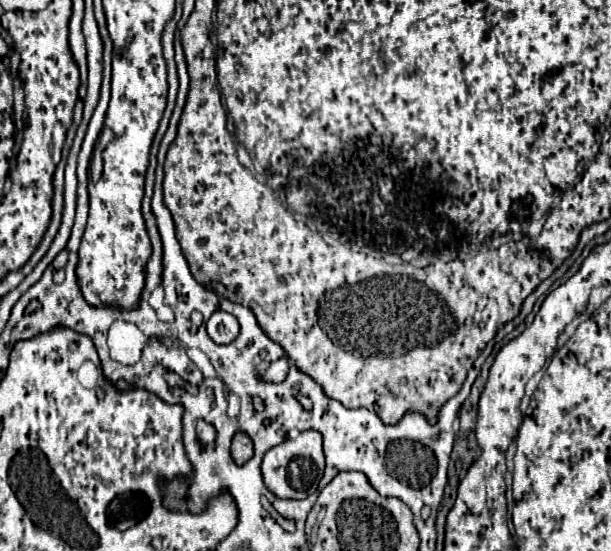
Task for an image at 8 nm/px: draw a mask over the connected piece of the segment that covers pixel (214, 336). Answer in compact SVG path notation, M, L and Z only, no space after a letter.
M216 311L208 323L206 323L206 329L208 329L208 335L214 343L220 343L220 345L228 345L232 343L238 333L240 333L240 327L238 327L238 321L230 313L224 313L224 311Z

